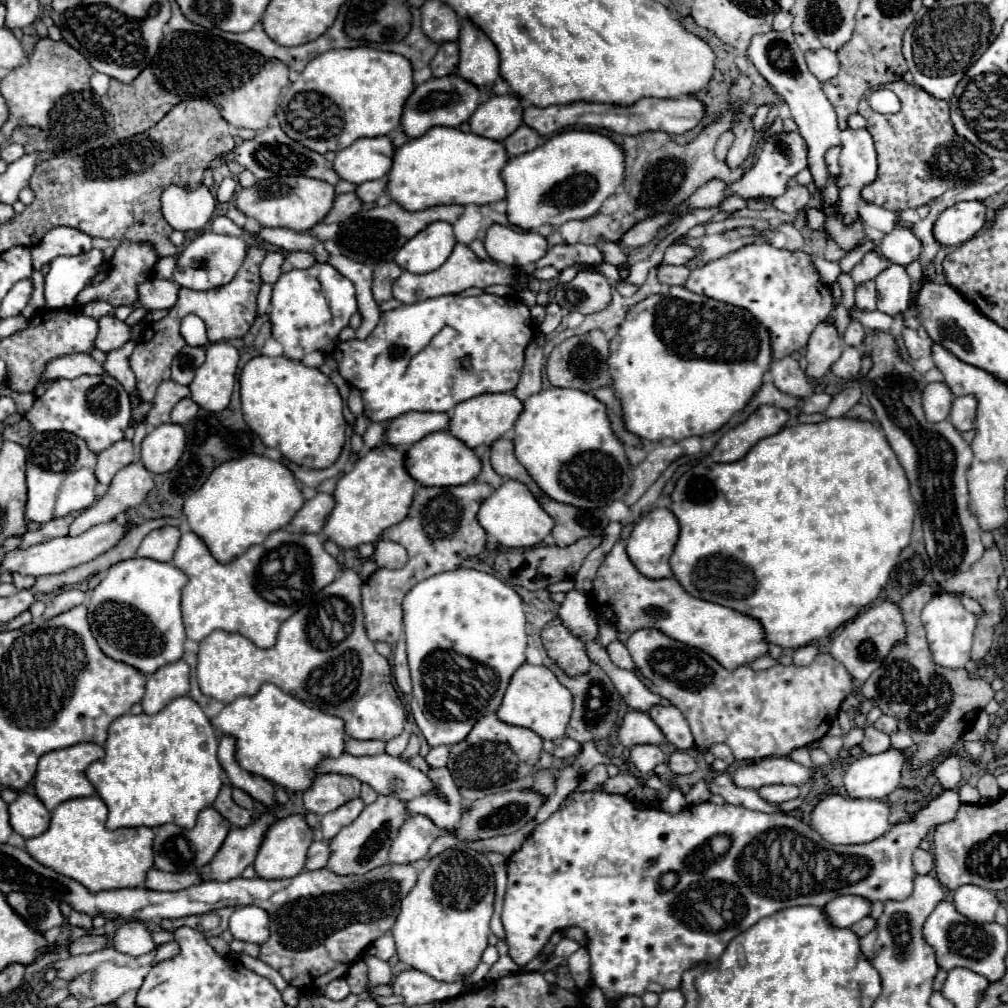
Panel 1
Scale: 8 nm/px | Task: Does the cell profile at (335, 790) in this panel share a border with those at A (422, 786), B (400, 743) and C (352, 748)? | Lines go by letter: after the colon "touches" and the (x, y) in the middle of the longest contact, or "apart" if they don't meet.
A: touches (341, 773)
B: apart
C: apart

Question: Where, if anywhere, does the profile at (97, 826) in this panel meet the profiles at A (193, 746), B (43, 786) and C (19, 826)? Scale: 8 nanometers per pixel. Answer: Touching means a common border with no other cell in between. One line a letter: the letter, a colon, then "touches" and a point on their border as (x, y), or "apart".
A: touches (118, 827)
B: touches (71, 799)
C: touches (45, 830)

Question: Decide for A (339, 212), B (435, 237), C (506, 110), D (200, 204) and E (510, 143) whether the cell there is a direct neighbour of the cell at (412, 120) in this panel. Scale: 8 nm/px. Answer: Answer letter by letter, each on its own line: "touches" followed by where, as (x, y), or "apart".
A: apart
B: apart
C: touches (475, 109)
D: apart
E: apart

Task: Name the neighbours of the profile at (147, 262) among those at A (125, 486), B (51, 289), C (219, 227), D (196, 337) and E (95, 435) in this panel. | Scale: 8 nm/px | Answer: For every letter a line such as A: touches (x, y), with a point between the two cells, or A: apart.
A: apart
B: touches (80, 291)
C: apart
D: apart
E: apart

